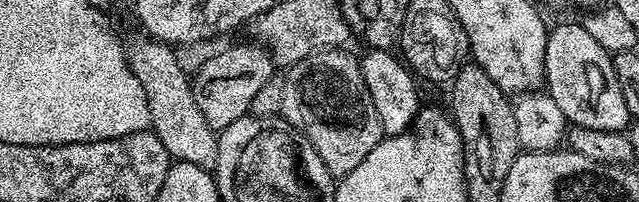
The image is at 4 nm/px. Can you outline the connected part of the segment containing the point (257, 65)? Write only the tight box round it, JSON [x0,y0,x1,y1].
[192,41,275,129]

